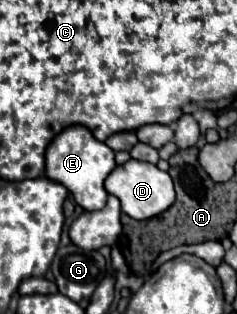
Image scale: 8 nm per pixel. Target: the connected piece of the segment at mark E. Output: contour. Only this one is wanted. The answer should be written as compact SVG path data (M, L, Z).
M71 126L65 128L47 148L47 166L45 166L45 176L63 184L75 198L79 206L85 210L99 210L107 202L107 190L103 186L105 178L109 172L117 166L115 164L115 152L107 148L105 142L95 140L95 136L83 128L83 126Z

